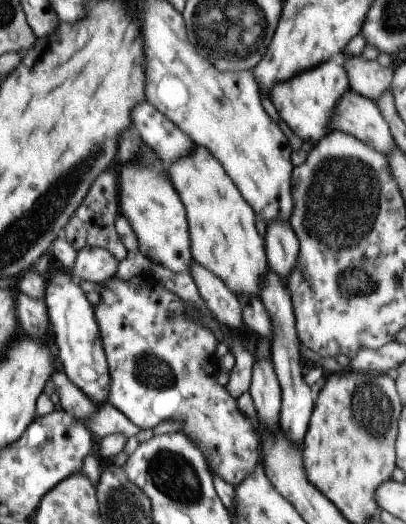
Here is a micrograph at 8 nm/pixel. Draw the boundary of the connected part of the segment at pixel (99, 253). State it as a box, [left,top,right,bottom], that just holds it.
[71,246,118,284]

